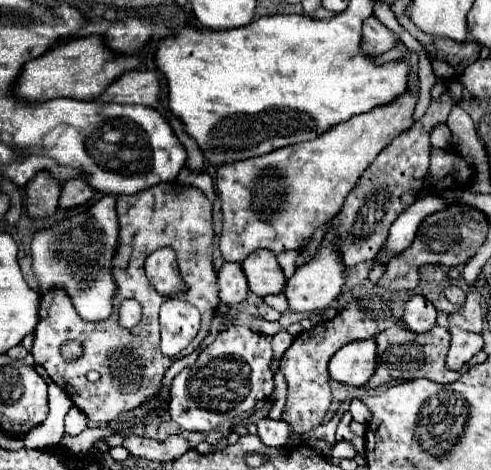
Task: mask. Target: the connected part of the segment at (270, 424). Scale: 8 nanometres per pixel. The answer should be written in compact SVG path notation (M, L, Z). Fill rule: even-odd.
M261 419L257 423L259 437L267 447L285 447L293 435L291 425L285 419Z

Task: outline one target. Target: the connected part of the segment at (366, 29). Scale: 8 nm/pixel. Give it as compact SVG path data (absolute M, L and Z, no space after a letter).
M369 17L363 21L363 35L361 35L361 51L365 55L377 57L395 47L397 35L389 31L377 17Z

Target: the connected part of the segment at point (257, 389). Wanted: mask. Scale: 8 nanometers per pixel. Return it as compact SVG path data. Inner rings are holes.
M231 325L217 333L217 339L205 347L197 361L191 367L185 367L171 385L171 405L169 415L171 421L177 423L181 429L187 431L213 431L221 423L231 421L243 413L249 413L259 401L269 399L273 393L273 371L271 371L273 351L271 351L271 337L251 331L241 325Z

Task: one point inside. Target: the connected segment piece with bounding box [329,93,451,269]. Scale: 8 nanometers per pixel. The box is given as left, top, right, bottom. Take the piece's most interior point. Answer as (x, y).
(392, 183)

